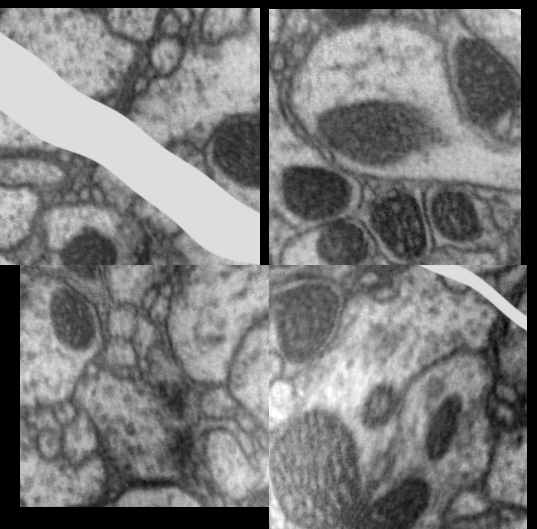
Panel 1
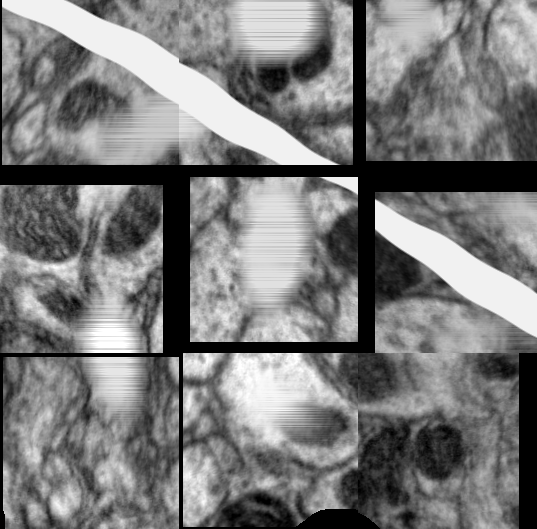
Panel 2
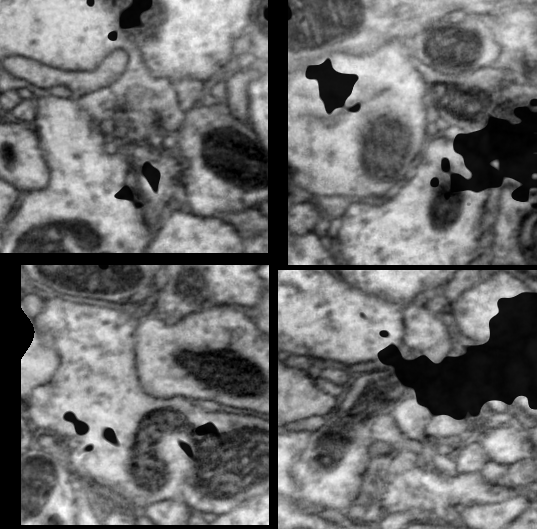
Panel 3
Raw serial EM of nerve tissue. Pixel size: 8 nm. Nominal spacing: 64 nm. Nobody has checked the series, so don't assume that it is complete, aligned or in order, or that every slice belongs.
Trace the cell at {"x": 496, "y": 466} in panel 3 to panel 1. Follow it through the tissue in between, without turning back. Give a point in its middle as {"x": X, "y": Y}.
{"x": 44, "y": 419}

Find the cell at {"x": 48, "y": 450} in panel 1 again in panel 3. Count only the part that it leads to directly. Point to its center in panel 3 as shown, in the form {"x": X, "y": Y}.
{"x": 525, "y": 471}

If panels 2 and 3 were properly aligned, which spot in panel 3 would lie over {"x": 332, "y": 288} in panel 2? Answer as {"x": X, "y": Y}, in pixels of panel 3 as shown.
{"x": 314, "y": 199}

